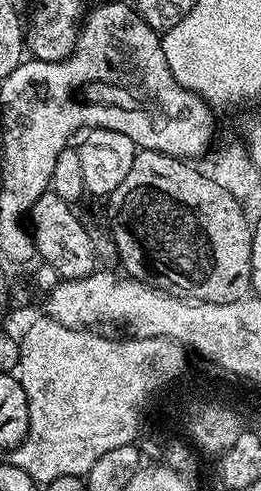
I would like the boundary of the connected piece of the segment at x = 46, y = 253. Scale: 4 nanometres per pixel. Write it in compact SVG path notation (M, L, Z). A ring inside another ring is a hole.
M49 189L37 197L29 216L29 234L35 241L35 254L57 271L60 280L80 279L97 270L95 243L90 233L83 228L82 221L75 216L75 210L72 204L61 201L61 197Z

